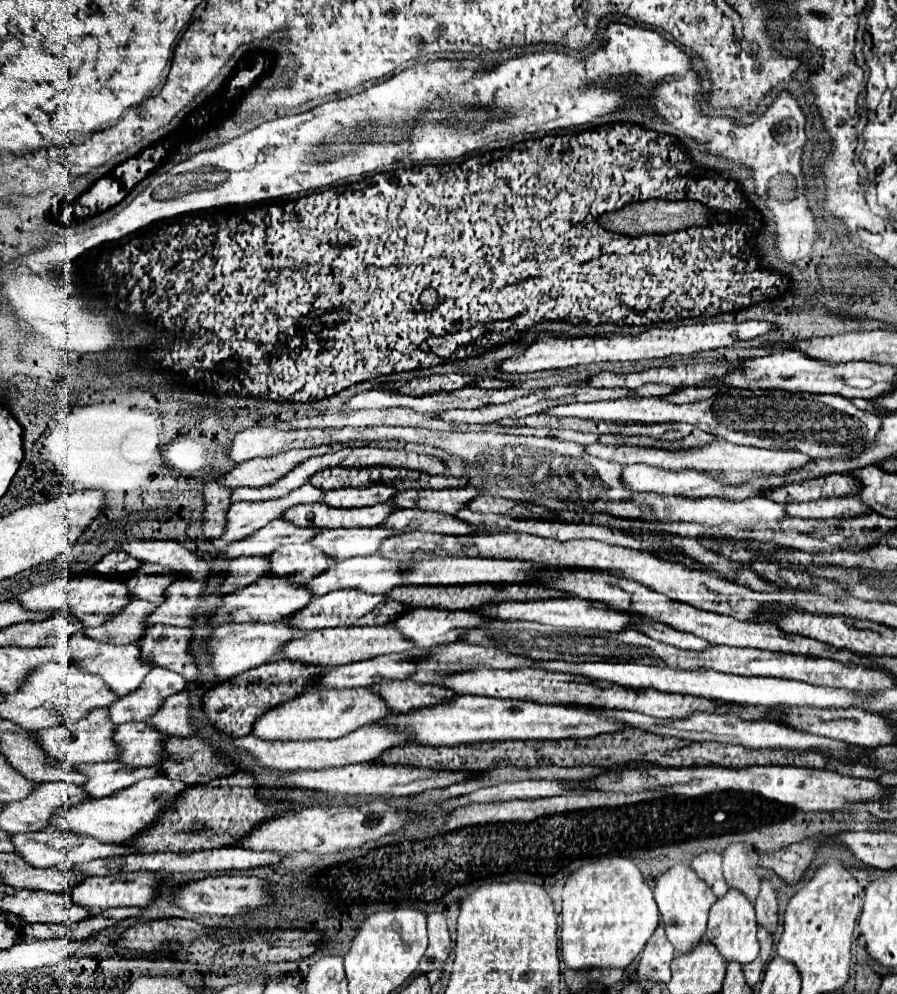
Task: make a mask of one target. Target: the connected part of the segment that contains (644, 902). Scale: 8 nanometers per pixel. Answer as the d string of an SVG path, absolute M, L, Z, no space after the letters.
M612 857L582 865L564 885L562 901L562 957L568 969L628 969L658 927L658 909L652 889L644 883L640 869L626 857Z

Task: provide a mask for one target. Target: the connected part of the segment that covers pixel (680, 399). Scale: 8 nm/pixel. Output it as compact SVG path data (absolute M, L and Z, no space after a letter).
M686 387L682 389L682 393L674 393L674 397L664 397L666 401L674 401L674 403L694 403L700 399L706 399L710 395L714 395L716 391L722 389L698 389L698 387Z

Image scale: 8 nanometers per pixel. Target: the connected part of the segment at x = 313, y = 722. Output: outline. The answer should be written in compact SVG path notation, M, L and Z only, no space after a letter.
M370 687L358 689L320 689L302 693L296 699L290 699L278 709L264 713L252 729L252 735L262 739L280 739L280 741L298 741L298 739L340 739L364 725L374 725L386 719L392 709L386 701L372 691Z

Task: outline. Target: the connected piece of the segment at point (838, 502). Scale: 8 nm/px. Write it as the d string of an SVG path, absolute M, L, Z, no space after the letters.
M830 497L808 503L786 503L786 515L800 519L830 519L830 517L854 517L854 513L870 511L862 507L856 497Z

